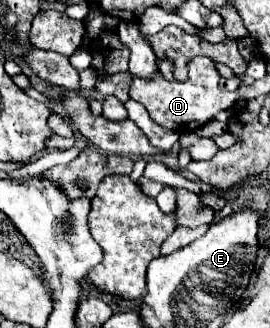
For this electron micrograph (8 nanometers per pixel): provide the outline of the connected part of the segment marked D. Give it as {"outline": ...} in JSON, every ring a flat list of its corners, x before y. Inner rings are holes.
{"outline":[[196,56,188,62,188,78,184,82,166,80,160,72,154,72,150,78,132,74,130,98,140,102,156,124,166,126,180,134,192,132,192,130,204,126,208,120,212,120,216,112,226,110,236,102,236,94,220,90,218,80,220,80,220,74,214,68,214,62,206,56]]}

